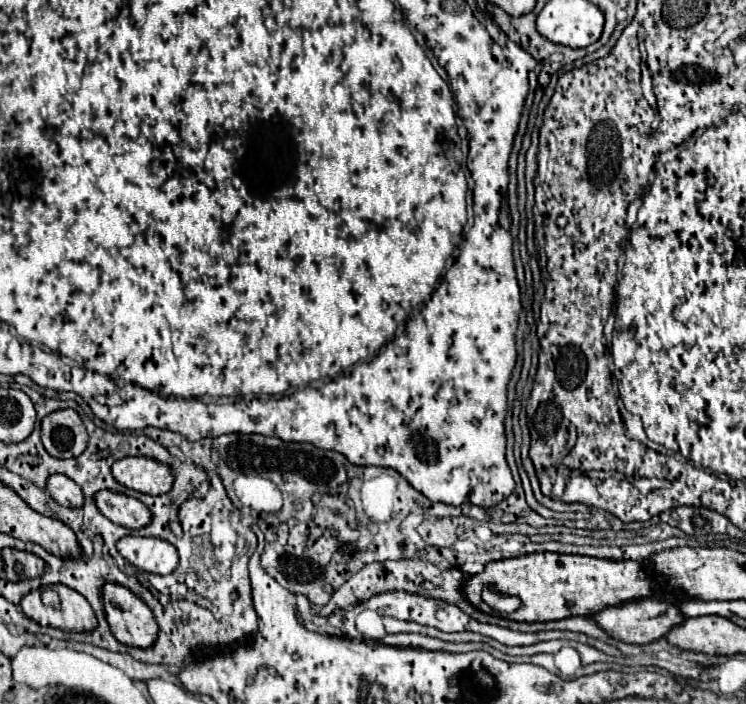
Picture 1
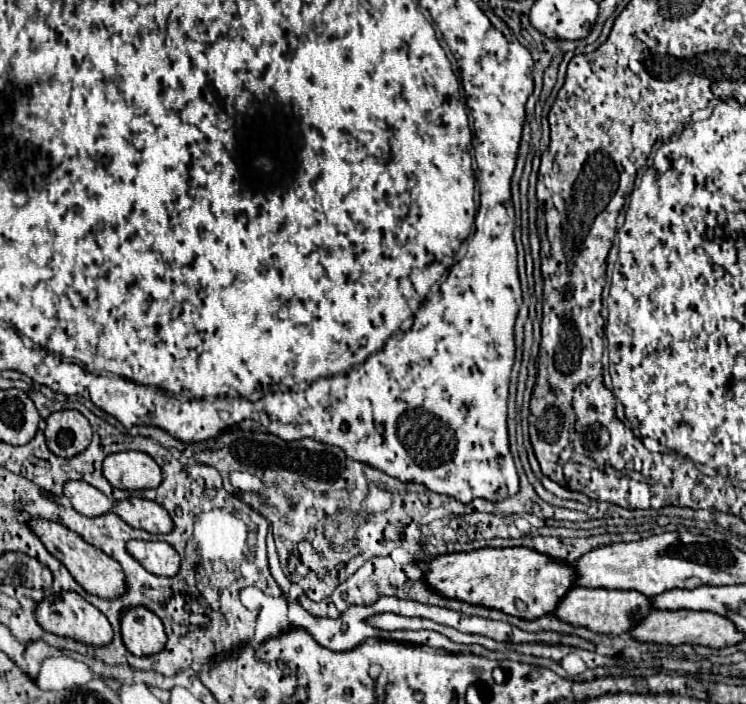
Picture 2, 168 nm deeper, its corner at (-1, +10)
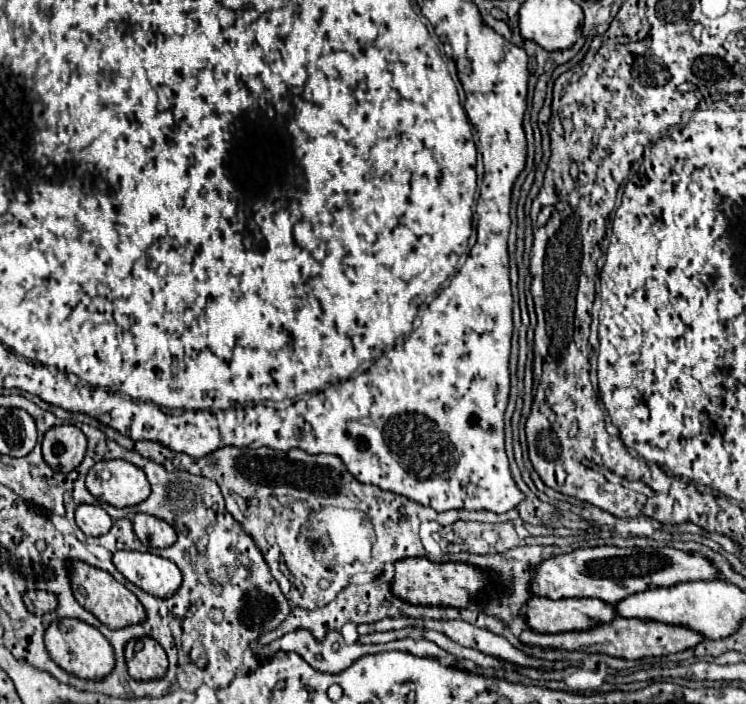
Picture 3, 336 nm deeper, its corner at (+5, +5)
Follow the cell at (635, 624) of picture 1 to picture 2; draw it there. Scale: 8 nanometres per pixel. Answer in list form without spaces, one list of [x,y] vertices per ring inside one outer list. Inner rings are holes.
[[[573,587],[563,595],[557,609],[553,611],[555,617],[567,621],[571,625],[587,627],[595,633],[615,633],[621,635],[629,631],[637,621],[641,621],[651,609],[651,601],[637,593],[637,591],[615,591],[615,589],[587,589],[587,587]]]

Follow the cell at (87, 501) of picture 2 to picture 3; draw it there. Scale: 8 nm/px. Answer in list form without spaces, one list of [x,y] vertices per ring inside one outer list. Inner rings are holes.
[[[79,504],[75,508],[75,522],[87,536],[101,536],[109,532],[109,526],[113,524],[111,516],[95,504]]]

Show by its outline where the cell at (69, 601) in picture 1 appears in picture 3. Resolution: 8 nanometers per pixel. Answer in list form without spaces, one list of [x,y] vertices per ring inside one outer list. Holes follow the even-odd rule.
[[[61,618],[59,622],[51,622],[45,630],[45,646],[49,656],[67,672],[77,674],[79,678],[103,678],[115,666],[113,648],[107,638],[91,624],[77,618]]]

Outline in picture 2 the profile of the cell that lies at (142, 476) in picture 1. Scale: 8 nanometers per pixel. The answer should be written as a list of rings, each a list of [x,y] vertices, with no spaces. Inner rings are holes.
[[[141,451],[111,453],[103,461],[103,475],[117,489],[157,489],[161,483],[159,465]]]

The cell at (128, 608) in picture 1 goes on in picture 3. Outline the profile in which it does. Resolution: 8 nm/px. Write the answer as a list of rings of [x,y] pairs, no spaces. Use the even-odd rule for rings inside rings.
[[[153,638],[129,640],[125,646],[125,660],[129,674],[137,680],[161,678],[167,670],[167,654]]]

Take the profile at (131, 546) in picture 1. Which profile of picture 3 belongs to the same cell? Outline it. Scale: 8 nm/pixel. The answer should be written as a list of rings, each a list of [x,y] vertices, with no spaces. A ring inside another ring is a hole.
[[[119,550],[113,554],[113,564],[129,582],[157,598],[173,596],[181,584],[177,564],[151,552]]]

